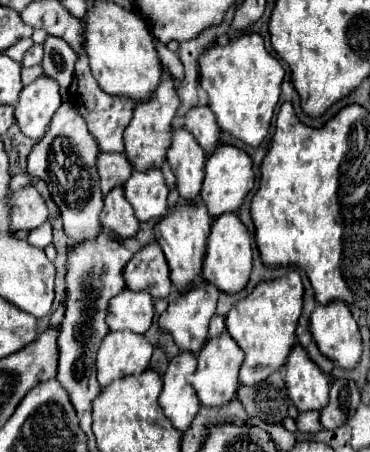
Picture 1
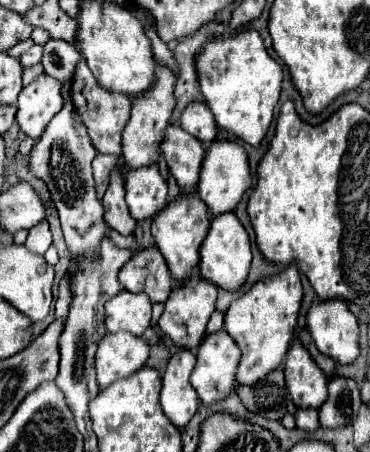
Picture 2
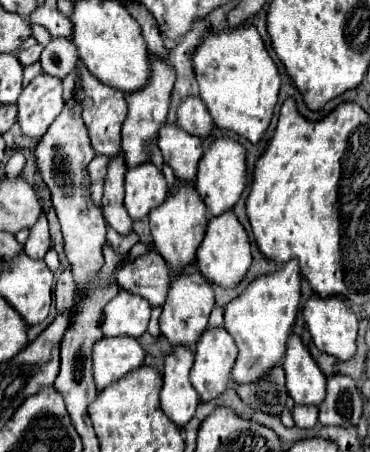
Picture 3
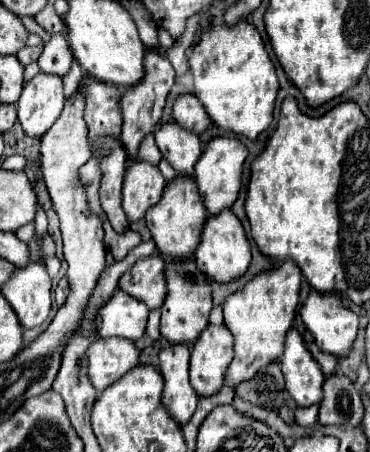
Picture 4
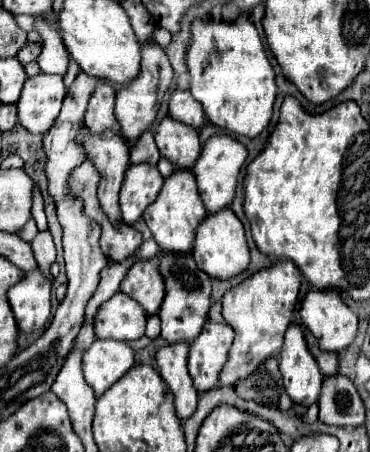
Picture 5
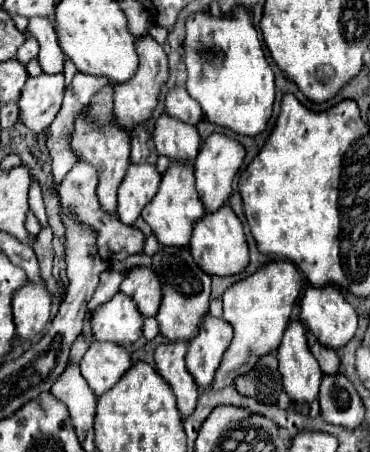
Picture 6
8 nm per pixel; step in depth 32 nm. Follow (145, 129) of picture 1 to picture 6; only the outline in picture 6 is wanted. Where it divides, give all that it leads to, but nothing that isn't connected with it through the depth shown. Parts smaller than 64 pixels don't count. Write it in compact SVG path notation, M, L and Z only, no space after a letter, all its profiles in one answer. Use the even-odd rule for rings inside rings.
M146 34L146 36L136 38L136 54L140 56L136 76L132 76L132 80L126 80L124 84L114 86L114 116L116 116L118 124L122 128L126 128L128 132L134 128L134 124L142 124L152 116L152 110L154 110L156 100L160 96L160 88L168 76L166 52L152 36Z

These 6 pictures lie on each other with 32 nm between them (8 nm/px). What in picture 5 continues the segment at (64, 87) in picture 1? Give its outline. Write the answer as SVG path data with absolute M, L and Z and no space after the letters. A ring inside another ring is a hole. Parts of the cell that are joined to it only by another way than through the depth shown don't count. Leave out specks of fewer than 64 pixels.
M36 18L34 20L34 32L42 40L42 52L38 56L40 70L44 74L62 74L64 76L70 56L64 50L64 44L60 40L58 30L52 28L52 24L48 24L46 18Z

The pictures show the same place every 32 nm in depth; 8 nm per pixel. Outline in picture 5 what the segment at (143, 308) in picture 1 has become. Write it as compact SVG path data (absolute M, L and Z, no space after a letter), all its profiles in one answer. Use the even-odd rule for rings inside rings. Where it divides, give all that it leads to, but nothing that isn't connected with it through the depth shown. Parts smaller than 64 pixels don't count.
M118 292L98 308L94 318L94 334L100 340L134 342L144 336L146 314L142 306L128 294Z

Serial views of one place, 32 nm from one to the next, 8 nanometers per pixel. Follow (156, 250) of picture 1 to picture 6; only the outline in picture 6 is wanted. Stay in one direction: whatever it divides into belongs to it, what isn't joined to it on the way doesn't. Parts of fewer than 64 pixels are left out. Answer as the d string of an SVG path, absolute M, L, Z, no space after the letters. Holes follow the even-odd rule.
M136 266L132 268L124 282L120 284L120 292L130 296L136 306L138 312L142 312L142 318L154 318L162 300L162 292L160 292L160 282L154 276L152 268L148 266Z

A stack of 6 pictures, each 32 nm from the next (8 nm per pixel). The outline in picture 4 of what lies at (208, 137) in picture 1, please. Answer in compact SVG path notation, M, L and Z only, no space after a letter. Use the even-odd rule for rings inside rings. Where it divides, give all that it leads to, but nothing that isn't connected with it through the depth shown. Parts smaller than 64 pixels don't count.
M192 94L176 96L174 106L172 106L172 114L180 126L184 126L196 134L202 134L210 126L210 118L208 118L204 106Z

